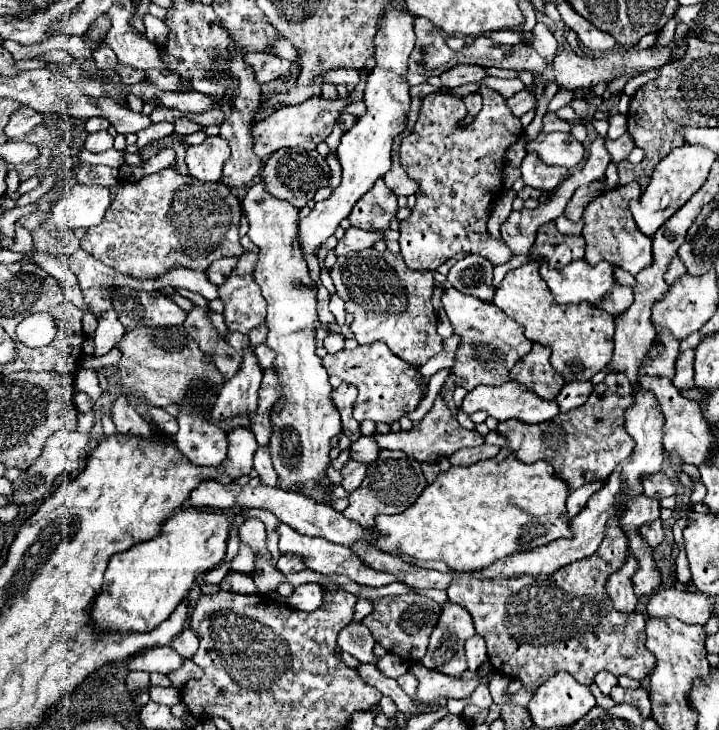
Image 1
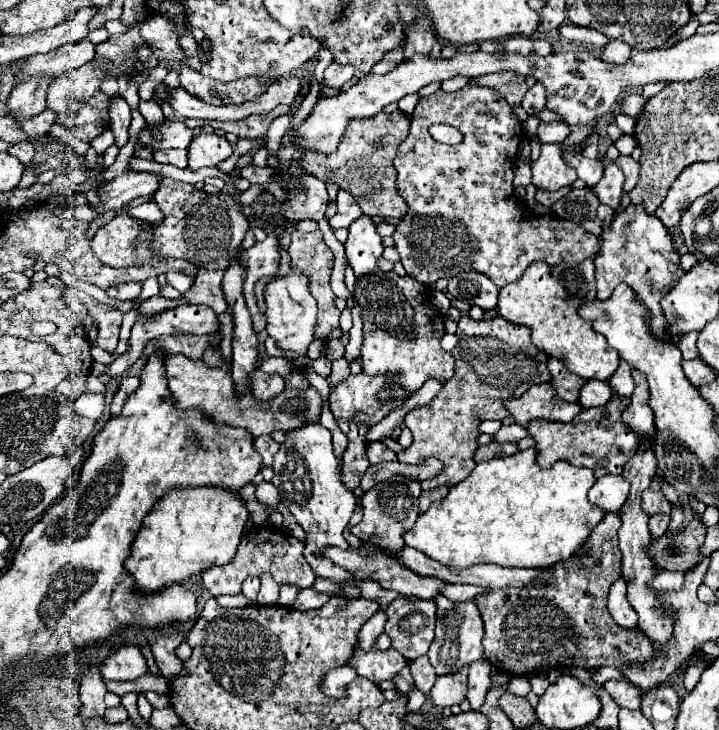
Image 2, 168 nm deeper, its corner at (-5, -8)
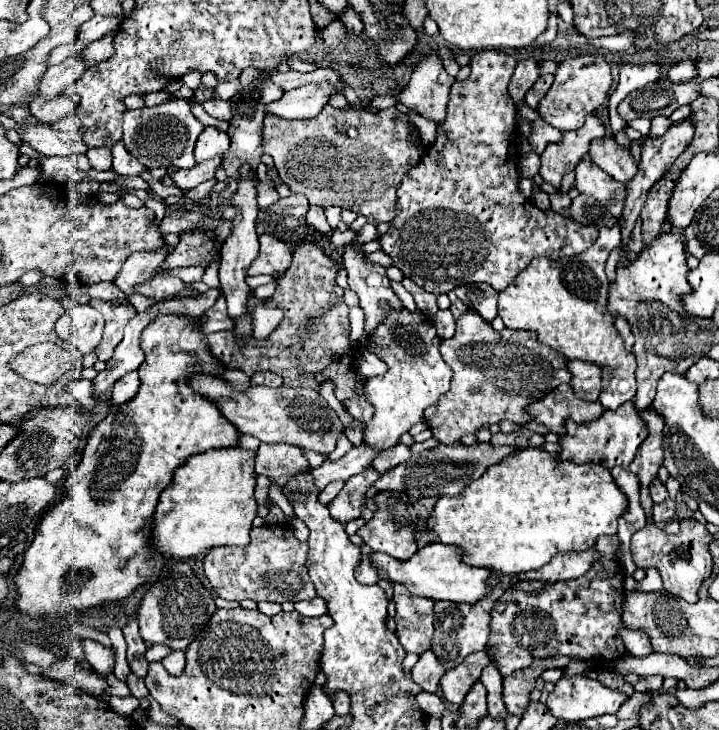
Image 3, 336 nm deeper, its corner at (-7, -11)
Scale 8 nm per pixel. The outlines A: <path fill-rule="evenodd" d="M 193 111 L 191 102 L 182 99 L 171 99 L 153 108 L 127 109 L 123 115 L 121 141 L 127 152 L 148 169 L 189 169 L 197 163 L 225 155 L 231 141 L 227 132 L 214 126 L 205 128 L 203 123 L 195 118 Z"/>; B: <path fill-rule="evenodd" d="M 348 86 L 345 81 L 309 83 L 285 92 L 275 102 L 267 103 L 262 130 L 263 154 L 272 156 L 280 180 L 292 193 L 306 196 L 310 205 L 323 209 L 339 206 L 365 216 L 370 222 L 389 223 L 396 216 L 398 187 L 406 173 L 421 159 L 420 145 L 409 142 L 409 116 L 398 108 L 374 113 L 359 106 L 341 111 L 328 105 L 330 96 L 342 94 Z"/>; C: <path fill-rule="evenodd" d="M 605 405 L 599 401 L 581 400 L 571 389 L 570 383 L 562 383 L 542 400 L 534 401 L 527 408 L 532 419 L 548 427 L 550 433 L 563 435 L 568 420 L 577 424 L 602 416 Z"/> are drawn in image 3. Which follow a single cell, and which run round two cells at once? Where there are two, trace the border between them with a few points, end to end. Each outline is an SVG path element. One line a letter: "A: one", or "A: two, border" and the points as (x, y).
A: two, border (204, 127), (195, 141), (193, 149), (194, 158), (197, 162)
B: two, border (327, 105), (316, 115), (306, 118), (285, 118), (273, 113), (267, 113)
C: one

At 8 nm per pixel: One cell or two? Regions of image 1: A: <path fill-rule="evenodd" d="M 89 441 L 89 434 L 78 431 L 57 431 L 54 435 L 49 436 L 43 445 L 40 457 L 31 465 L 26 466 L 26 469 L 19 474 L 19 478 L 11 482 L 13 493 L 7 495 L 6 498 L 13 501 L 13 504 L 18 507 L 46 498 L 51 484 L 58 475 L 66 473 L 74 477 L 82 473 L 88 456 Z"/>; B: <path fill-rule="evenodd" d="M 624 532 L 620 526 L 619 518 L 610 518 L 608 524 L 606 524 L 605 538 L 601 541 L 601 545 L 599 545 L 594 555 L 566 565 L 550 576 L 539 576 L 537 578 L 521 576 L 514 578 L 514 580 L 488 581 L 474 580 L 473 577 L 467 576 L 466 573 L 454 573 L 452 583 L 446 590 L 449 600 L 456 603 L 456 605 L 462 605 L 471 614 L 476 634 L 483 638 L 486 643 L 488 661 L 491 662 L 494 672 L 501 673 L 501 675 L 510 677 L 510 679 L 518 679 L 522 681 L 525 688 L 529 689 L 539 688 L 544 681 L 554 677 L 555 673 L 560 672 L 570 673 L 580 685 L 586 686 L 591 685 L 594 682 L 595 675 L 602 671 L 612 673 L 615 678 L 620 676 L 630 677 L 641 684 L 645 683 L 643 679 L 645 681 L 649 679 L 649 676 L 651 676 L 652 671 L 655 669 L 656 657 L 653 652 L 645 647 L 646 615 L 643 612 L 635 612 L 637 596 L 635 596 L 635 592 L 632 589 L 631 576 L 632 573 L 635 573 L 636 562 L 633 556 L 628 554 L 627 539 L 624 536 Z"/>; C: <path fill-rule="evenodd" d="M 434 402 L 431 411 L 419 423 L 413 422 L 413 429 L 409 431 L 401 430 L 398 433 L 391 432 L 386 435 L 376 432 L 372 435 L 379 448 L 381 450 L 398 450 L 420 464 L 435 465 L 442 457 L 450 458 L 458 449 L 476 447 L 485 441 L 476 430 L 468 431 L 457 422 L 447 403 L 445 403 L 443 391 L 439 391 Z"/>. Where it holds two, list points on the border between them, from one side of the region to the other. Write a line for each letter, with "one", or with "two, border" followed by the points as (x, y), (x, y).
A: one
B: two, border (628, 554), (622, 565), (606, 579), (604, 590), (611, 603), (619, 611), (634, 612)
C: one

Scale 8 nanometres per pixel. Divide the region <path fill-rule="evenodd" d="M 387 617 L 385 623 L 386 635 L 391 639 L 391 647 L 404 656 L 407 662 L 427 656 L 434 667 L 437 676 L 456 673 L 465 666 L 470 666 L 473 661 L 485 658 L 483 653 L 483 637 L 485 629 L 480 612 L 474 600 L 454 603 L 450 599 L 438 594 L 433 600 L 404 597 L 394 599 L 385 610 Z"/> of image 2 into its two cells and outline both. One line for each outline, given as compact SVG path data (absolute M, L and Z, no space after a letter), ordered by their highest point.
M438 594L433 601L435 601L437 607L435 637L430 644L430 648L428 648L427 657L437 676L456 673L463 667L470 666L473 661L485 658L483 653L485 629L474 600L454 603L442 594Z
M411 597L394 599L386 607L386 635L408 663L427 656L435 637L436 609L433 600Z

